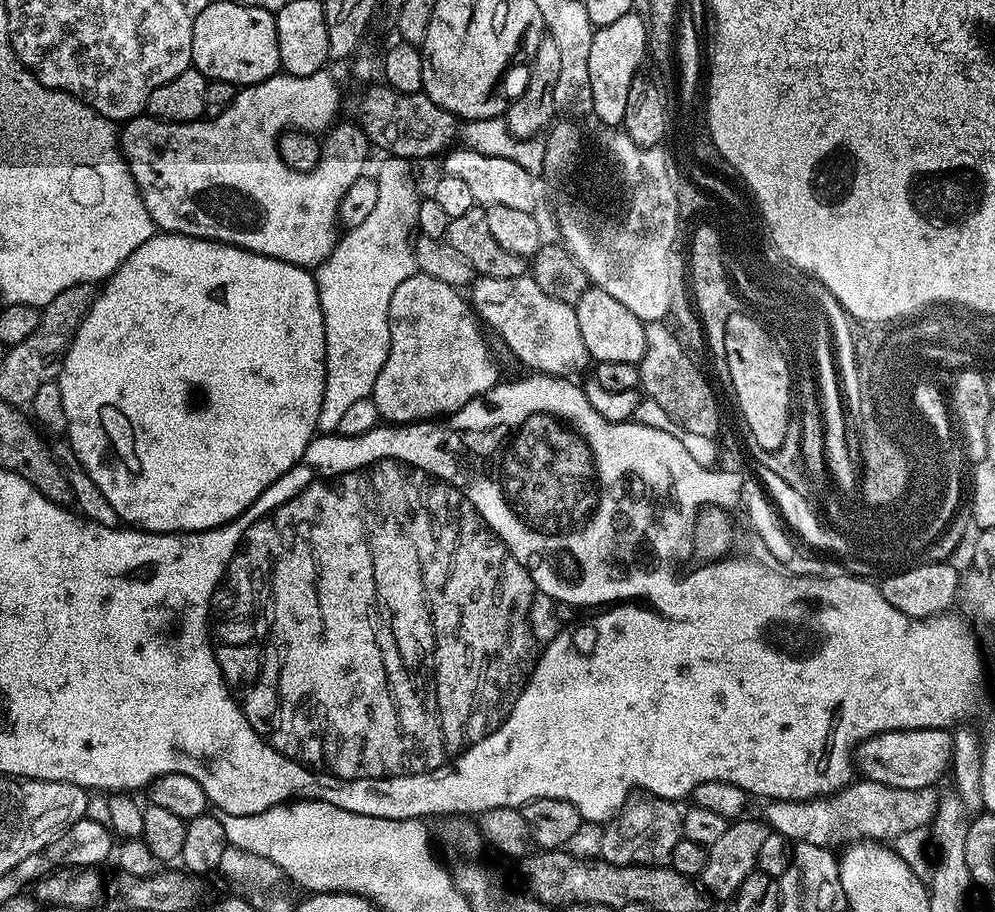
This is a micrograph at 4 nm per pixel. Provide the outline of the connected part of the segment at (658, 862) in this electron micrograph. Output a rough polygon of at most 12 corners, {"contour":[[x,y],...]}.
{"contour":[[633,799],[603,825],[599,859],[663,868],[684,835],[675,800]]}

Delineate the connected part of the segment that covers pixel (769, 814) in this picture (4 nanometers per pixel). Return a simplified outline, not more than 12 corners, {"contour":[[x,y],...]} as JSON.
{"contour":[[860,778],[810,800],[764,800],[790,842],[892,842],[927,829],[935,787]]}

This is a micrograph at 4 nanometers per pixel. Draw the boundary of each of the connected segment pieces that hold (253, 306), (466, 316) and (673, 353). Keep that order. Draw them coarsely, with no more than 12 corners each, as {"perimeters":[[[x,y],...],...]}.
{"perimeters":[[[150,237],[58,383],[125,525],[239,518],[317,435],[309,269]],[[459,287],[394,290],[370,397],[389,425],[447,418],[501,379]],[[645,323],[640,388],[684,432],[719,437],[720,404],[671,327]]]}

